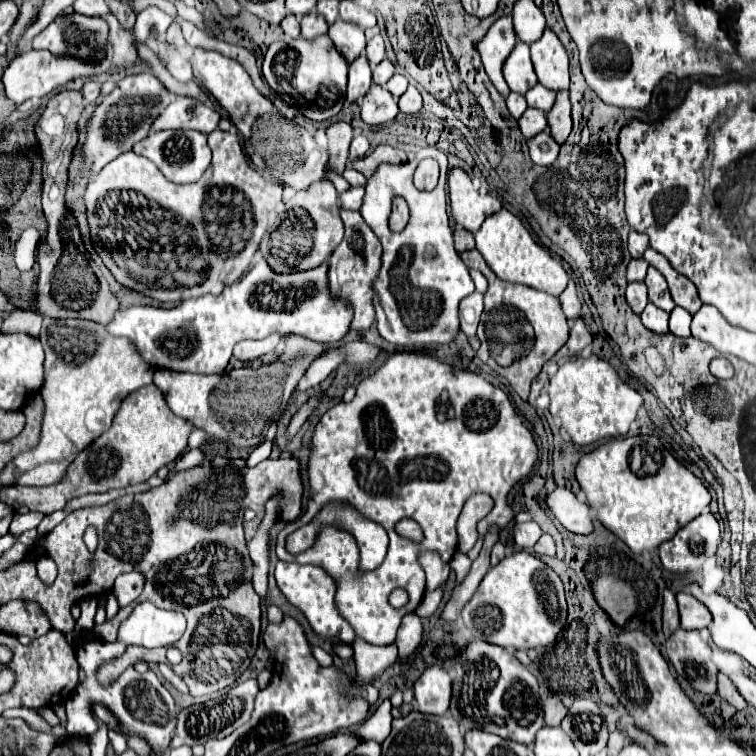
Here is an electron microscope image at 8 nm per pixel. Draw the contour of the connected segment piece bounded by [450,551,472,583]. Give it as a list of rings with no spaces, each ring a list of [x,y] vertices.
[[[456,553],[454,557],[452,557],[452,561],[450,561],[450,567],[456,571],[456,575],[458,575],[458,583],[462,581],[462,577],[464,577],[464,573],[468,573],[468,569],[470,569],[470,565],[472,565],[472,561],[464,555],[464,553]]]

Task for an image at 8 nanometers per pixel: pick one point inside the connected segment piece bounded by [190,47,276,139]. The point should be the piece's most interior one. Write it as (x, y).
(226, 79)

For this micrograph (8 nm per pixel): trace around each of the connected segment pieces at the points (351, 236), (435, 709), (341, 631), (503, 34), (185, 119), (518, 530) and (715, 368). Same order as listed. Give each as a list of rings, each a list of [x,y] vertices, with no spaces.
[[[340,209],[340,215],[342,215],[342,221],[344,221],[346,233],[344,233],[342,243],[330,255],[330,271],[328,271],[330,289],[332,289],[334,295],[344,297],[352,303],[352,307],[354,307],[352,329],[366,331],[374,323],[374,307],[372,307],[372,289],[370,289],[370,285],[376,279],[378,269],[380,269],[382,247],[380,247],[380,241],[376,239],[376,235],[364,223],[364,219],[358,211]]]
[[[442,667],[426,669],[414,683],[416,709],[426,715],[444,715],[450,705],[452,679]]]
[[[280,561],[276,565],[276,583],[280,587],[280,591],[284,593],[284,597],[296,605],[306,619],[310,621],[310,625],[314,627],[314,631],[318,635],[324,637],[338,637],[344,643],[352,643],[354,641],[354,631],[348,625],[348,621],[340,615],[340,611],[336,611],[336,603],[334,603],[334,595],[336,595],[336,581],[322,569],[316,565],[298,565],[298,563],[286,563]]]
[[[504,15],[496,23],[492,23],[486,37],[478,45],[478,51],[482,55],[482,63],[486,67],[490,81],[496,85],[496,89],[504,97],[510,93],[510,89],[502,77],[502,63],[510,55],[514,45],[516,45],[516,33],[514,33],[510,15]]]
[[[176,97],[154,121],[152,129],[196,129],[208,135],[212,129],[218,129],[218,121],[220,113],[210,105],[192,97]]]
[[[534,521],[516,523],[516,527],[514,527],[514,543],[520,549],[532,549],[540,537],[542,537],[542,529]]]
[[[716,357],[712,359],[710,363],[710,371],[718,377],[718,379],[730,379],[734,375],[734,369],[732,369],[732,363],[724,357]]]

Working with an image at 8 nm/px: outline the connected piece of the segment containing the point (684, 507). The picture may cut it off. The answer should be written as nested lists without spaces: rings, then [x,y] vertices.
[[[642,437],[610,439],[602,443],[580,457],[576,479],[586,491],[598,521],[608,531],[616,533],[634,553],[642,553],[672,539],[678,529],[698,517],[710,505],[710,493],[704,483],[668,451],[660,453],[660,467],[656,473],[638,477],[630,467],[630,455],[636,445],[642,445]]]

